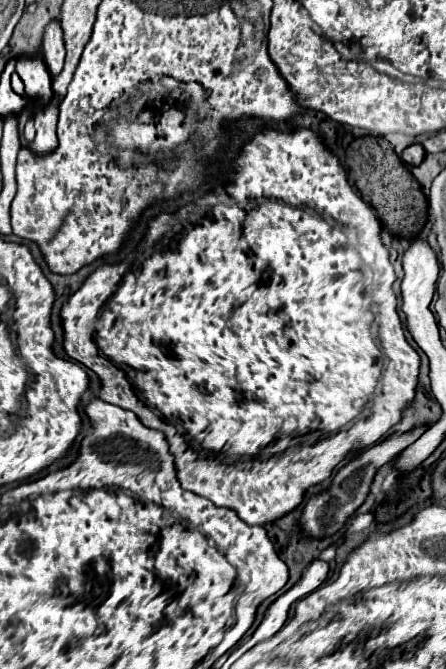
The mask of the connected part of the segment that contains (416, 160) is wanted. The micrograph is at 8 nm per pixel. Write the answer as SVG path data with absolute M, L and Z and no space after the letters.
M411 144L411 146L405 148L405 152L403 152L403 160L405 160L407 164L411 164L411 166L419 166L419 164L423 162L423 158L425 158L425 150L421 148L421 144Z

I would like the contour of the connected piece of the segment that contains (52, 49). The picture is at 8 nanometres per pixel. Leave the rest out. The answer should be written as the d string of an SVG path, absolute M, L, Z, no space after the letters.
M53 20L47 26L45 38L43 38L43 62L47 66L47 72L53 78L61 74L63 60L65 60L65 44L61 36L61 26L59 26L59 20Z

